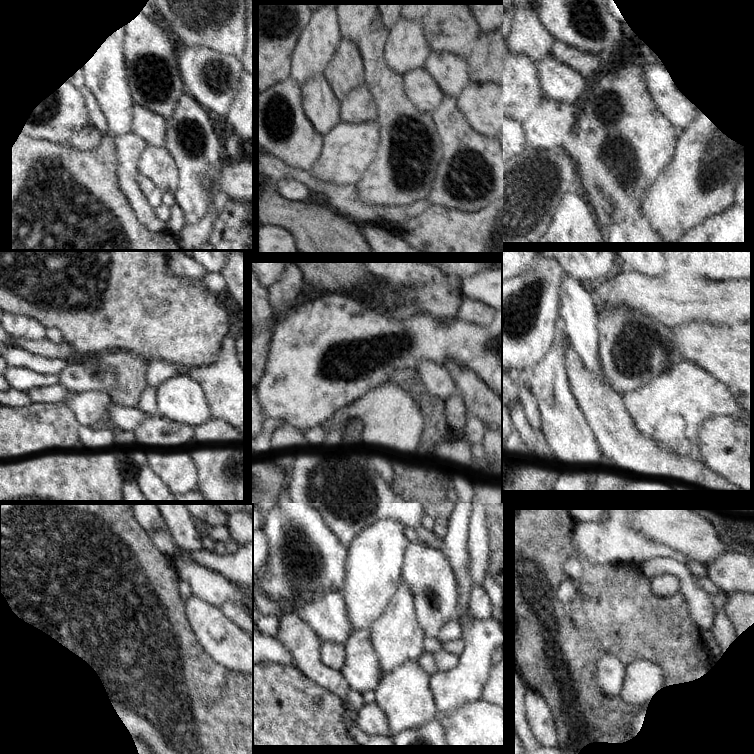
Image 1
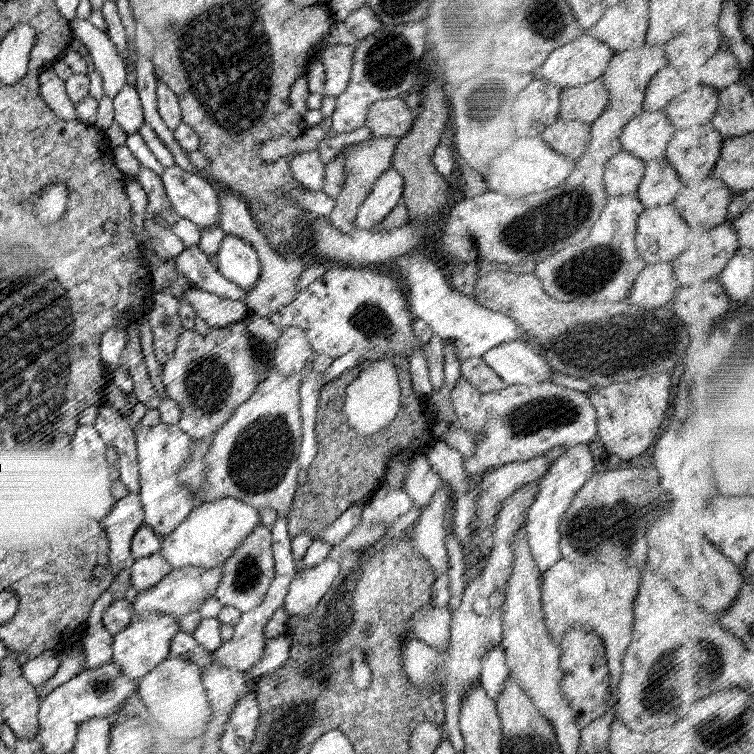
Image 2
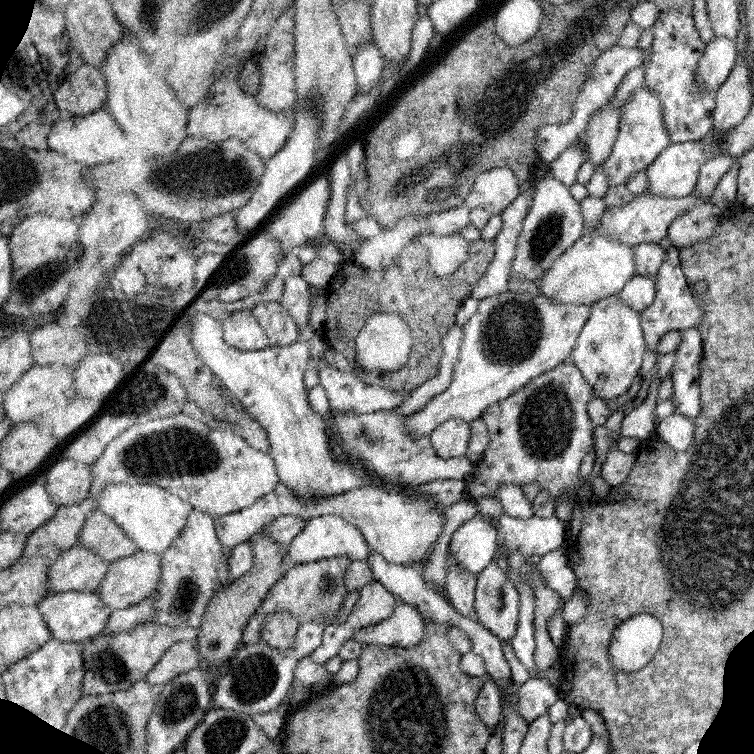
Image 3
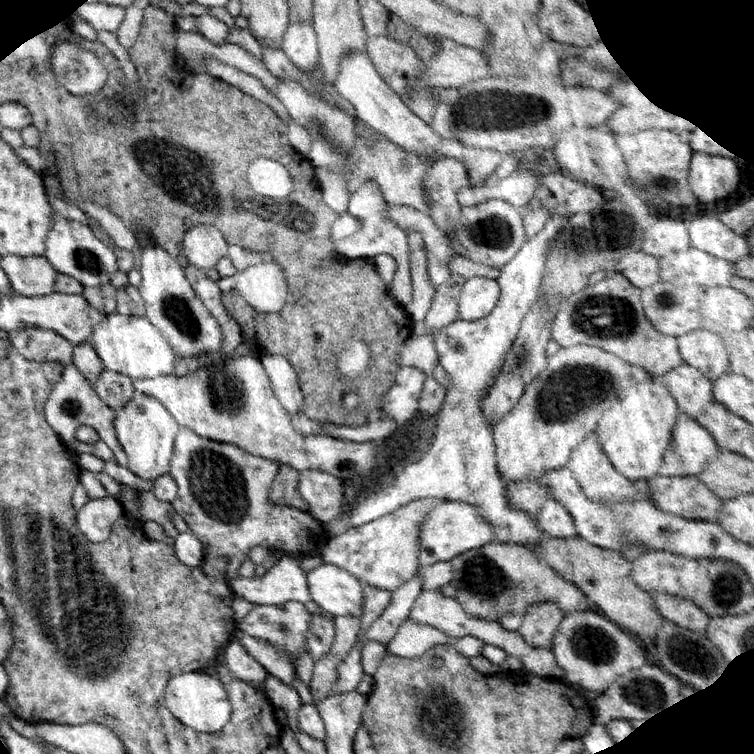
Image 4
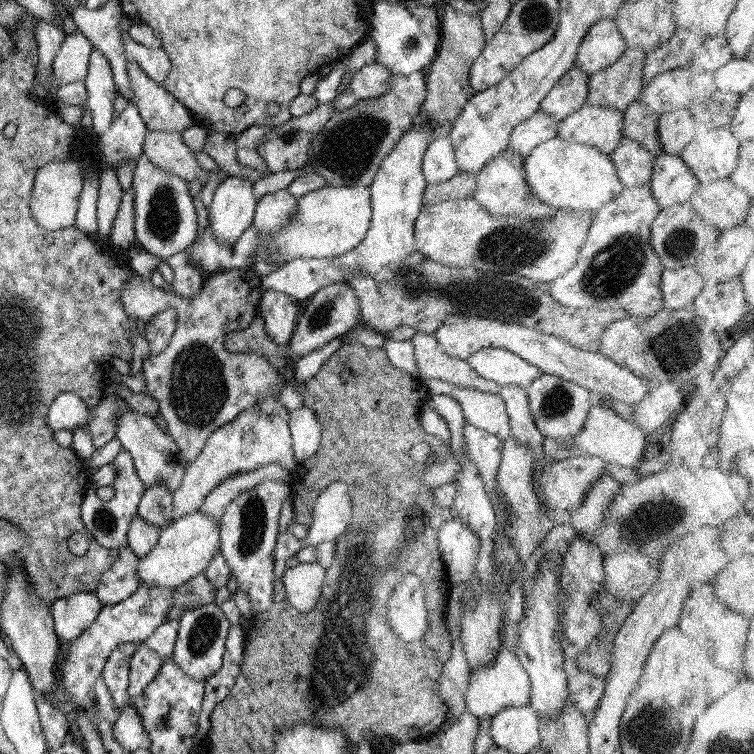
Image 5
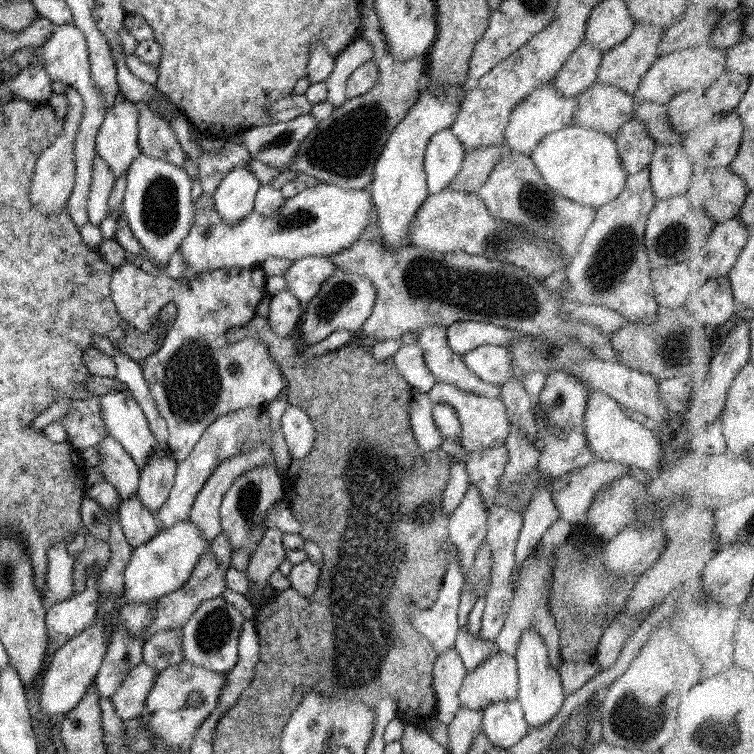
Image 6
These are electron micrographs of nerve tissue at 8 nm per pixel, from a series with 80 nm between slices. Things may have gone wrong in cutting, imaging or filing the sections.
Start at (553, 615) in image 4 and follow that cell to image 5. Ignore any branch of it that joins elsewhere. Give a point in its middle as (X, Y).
(370, 82)

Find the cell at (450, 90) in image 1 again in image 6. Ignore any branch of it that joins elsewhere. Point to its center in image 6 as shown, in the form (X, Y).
(671, 172)

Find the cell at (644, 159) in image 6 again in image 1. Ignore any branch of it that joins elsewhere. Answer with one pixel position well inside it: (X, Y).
(423, 91)

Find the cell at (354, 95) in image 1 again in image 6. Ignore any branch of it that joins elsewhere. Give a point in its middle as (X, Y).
(603, 108)

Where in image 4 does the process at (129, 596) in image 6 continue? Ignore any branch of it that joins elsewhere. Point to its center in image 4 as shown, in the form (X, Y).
(133, 344)

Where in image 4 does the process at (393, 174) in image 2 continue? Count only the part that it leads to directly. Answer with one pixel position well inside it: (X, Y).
(449, 528)

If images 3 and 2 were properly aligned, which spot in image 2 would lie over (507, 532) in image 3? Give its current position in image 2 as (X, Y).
(210, 269)

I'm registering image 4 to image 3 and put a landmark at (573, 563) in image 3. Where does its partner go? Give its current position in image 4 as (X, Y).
(232, 615)

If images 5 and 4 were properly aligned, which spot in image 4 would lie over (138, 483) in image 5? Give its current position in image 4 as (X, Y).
(117, 426)

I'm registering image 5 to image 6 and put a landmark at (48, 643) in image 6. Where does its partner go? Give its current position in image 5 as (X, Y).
(56, 632)

